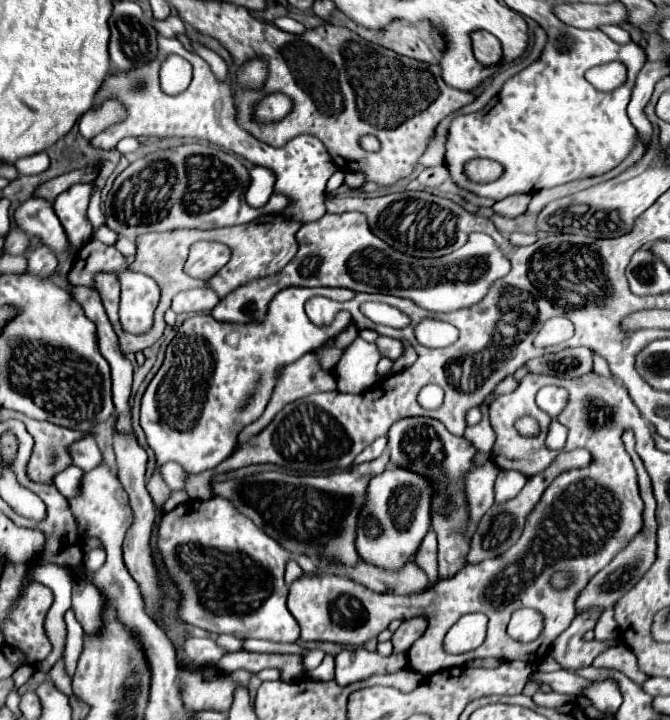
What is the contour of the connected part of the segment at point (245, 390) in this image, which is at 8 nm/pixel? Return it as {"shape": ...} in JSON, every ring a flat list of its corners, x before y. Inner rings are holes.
{"shape":[[288,287,272,299,266,323,218,323,212,315,196,315,178,327,160,371,142,397,140,409,140,425,156,455,156,471,146,483,156,507,164,509,172,493,160,475,164,463,176,461,188,473,202,473,220,465,234,451,240,431,264,413,278,367,316,351,352,321,350,313,342,311,330,327,316,327,304,311,304,303,314,295,350,301,354,291]]}

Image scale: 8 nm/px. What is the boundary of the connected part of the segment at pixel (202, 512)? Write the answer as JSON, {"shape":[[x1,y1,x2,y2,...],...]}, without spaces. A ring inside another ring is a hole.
{"shape":[[212,497,208,501,190,499,168,511,158,527,158,549,164,557,172,581,182,591,180,615,188,625,202,627,210,633,226,633,240,639,270,639,276,643,296,643,300,627,286,607,288,587,284,583,284,565,292,559,274,539,254,527,228,499]]}

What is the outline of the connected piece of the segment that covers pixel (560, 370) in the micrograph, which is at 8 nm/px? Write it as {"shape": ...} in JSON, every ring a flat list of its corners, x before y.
{"shape":[[586,347,564,349,554,355,542,355,538,359,532,359,532,363,526,363,526,367,518,369,514,377,520,381,528,373,542,373,562,379,576,379,592,371,592,355,594,353]]}

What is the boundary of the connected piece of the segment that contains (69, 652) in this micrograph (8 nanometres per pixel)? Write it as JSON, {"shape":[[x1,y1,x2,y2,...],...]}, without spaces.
{"shape":[[68,609,64,613,64,621,66,621,66,649,64,649,66,671,68,671,68,675,74,675,74,663,78,661,78,651,82,649,84,629,82,629,82,625,78,625,72,609]]}

